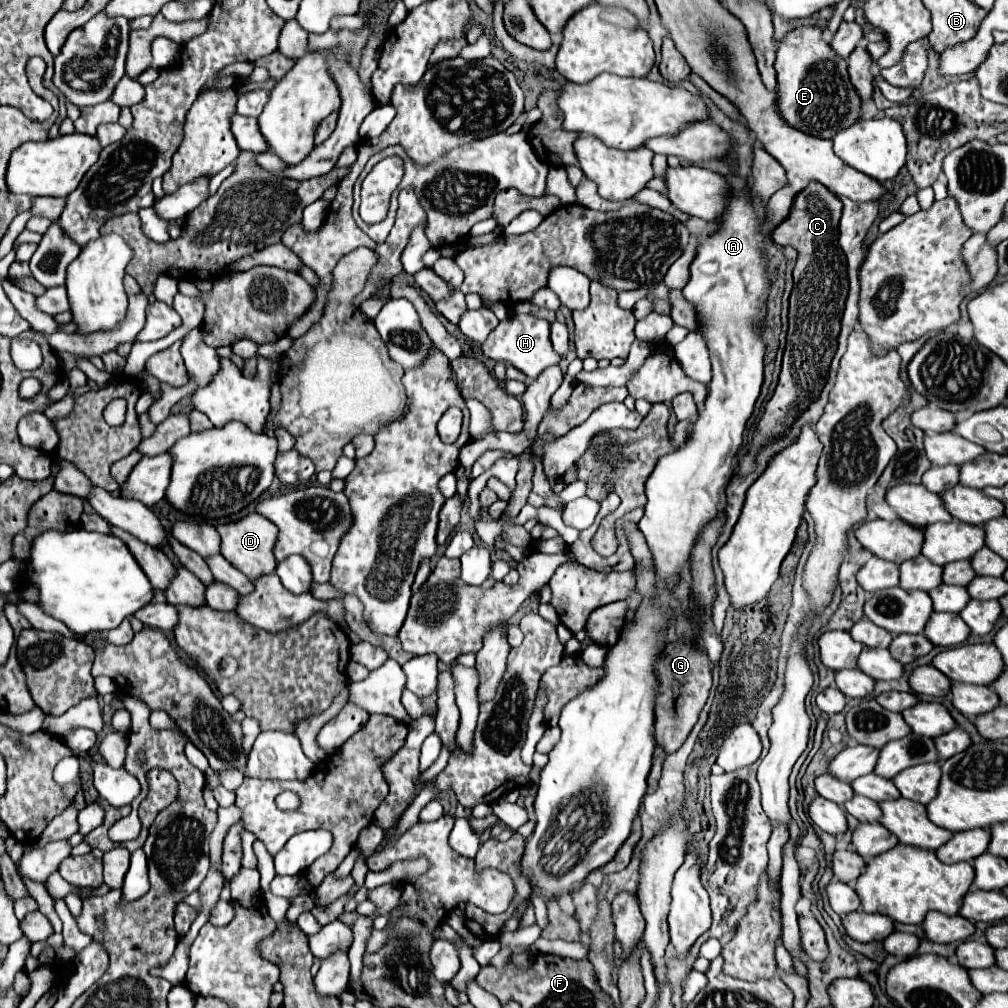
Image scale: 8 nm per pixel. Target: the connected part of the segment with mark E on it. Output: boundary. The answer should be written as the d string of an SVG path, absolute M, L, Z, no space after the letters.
M800 26L786 34L778 42L774 68L778 72L778 110L790 126L818 134L818 138L834 138L838 130L860 120L862 100L850 84L848 62L824 42L818 26Z

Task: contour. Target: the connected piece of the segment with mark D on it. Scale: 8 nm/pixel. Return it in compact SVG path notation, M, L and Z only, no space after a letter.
M248 514L238 522L232 524L222 524L216 526L220 538L222 538L222 556L228 562L234 562L234 566L238 566L238 570L242 570L252 582L256 578L260 578L262 574L270 574L276 568L276 560L274 560L274 542L278 536L278 528L264 516L260 514Z

